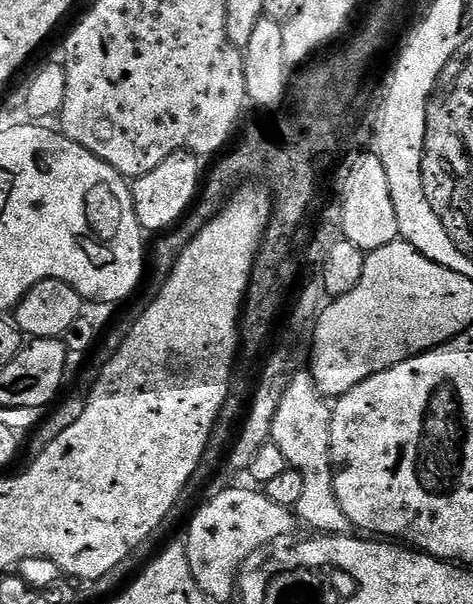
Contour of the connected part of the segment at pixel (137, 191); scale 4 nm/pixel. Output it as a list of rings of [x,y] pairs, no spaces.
[[[180,151],[177,155],[166,157],[166,161],[162,161],[162,165],[158,165],[158,169],[140,176],[131,184],[136,216],[145,232],[167,232],[169,229],[175,228],[189,214],[202,187],[200,163],[201,160],[197,156],[187,151]]]

